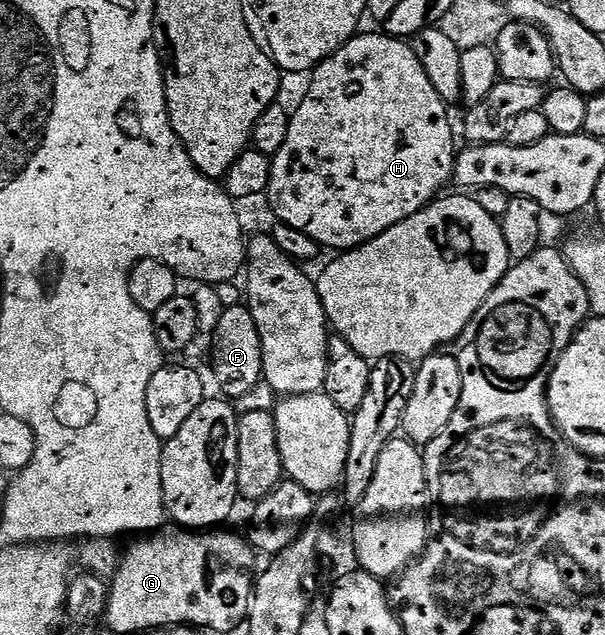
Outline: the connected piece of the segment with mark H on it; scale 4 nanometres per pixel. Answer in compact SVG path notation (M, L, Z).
M387 33L364 34L353 35L350 42L343 43L329 59L322 60L311 72L312 80L308 83L308 92L305 93L304 100L297 105L296 111L294 107L291 112L290 133L286 133L286 142L282 144L282 149L278 149L276 155L271 156L270 185L266 192L272 206L273 216L279 222L301 230L306 237L312 238L321 248L333 247L333 252L336 253L350 251L363 243L369 243L374 237L386 233L386 229L406 221L411 215L418 213L426 204L437 198L445 190L443 187L453 178L458 154L456 139L452 136L452 123L448 120L449 104L445 103L442 97L438 97L438 89L430 85L430 77L426 69L422 69L422 61L418 61L411 42Z

